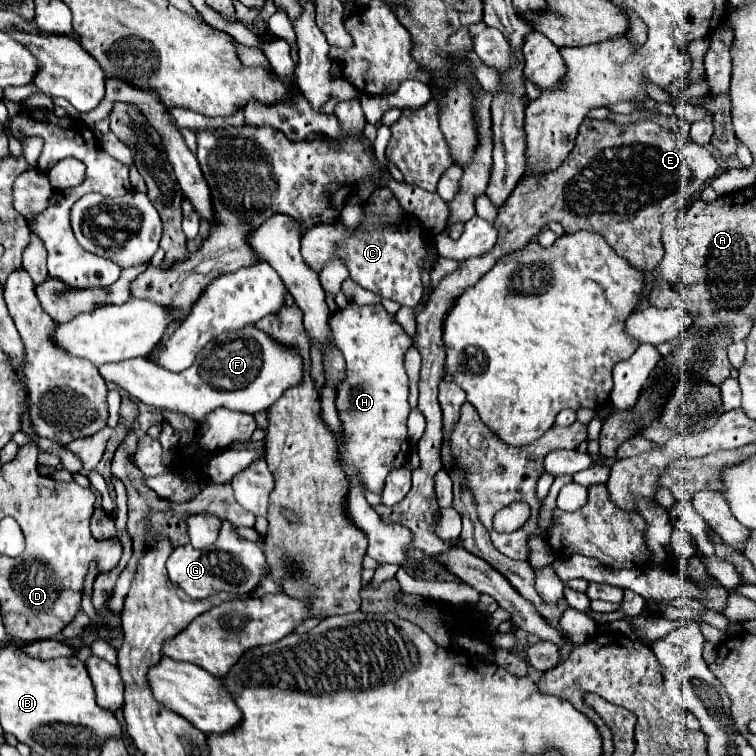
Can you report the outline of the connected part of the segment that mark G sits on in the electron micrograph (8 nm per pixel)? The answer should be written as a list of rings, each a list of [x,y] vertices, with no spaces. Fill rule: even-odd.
[[[223,523],[217,543],[209,547],[203,549],[195,549],[191,545],[175,547],[167,559],[167,571],[171,581],[193,599],[207,599],[219,591],[247,597],[253,591],[257,591],[261,581],[271,573],[265,553],[255,543],[237,535],[231,523]]]

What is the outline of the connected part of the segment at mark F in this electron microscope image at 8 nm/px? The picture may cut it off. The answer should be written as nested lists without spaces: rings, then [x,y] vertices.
[[[245,325],[239,331],[221,333],[211,343],[201,349],[193,367],[183,373],[171,375],[169,371],[161,371],[161,367],[153,367],[143,357],[107,363],[99,367],[99,375],[105,383],[113,383],[123,389],[131,399],[143,401],[145,405],[153,405],[157,409],[185,413],[199,423],[209,411],[217,407],[227,407],[241,413],[257,413],[269,409],[283,391],[299,385],[303,381],[303,357],[297,347],[283,345],[259,331],[255,325]]]

